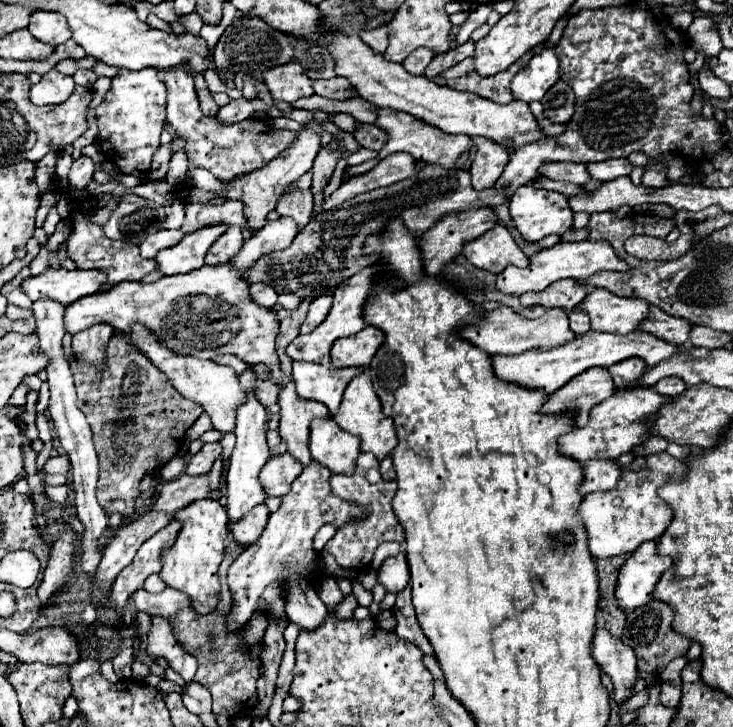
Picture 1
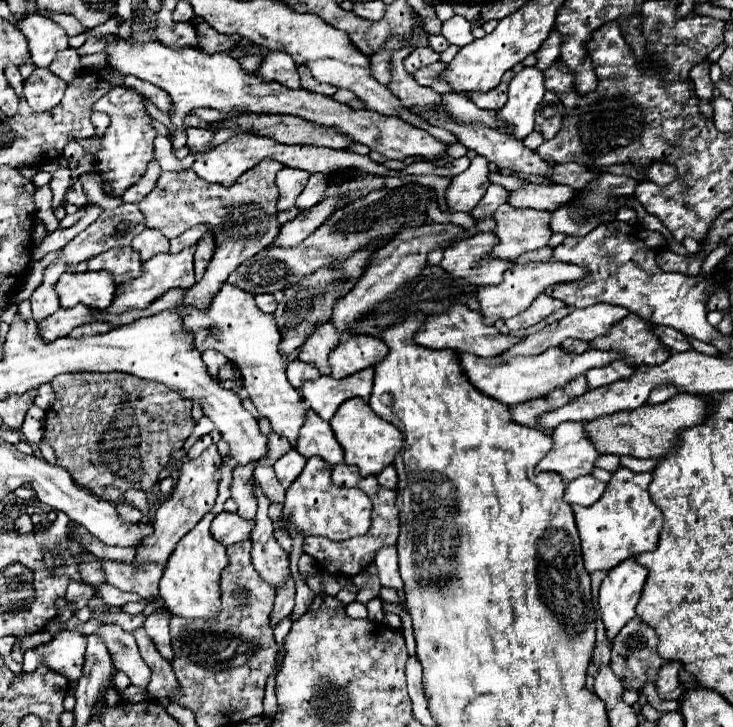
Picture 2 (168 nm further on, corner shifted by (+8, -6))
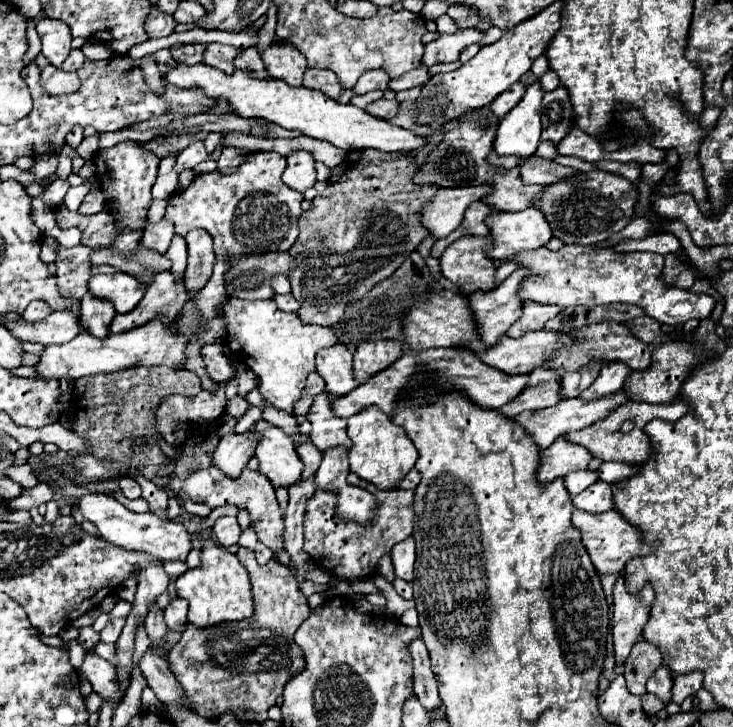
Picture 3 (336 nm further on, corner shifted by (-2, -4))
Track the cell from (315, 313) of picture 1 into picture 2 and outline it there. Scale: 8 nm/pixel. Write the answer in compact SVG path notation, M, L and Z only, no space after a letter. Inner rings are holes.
M331 322L321 324L313 336L309 336L305 340L305 344L301 346L301 354L299 360L301 362L309 362L313 366L317 366L317 370L323 376L331 374L331 366L329 366L329 354L331 350L335 350L335 346L339 344L339 334L333 328Z

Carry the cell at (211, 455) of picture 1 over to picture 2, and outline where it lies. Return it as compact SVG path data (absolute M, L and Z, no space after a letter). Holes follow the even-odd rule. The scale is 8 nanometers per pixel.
M209 446L199 458L195 460L187 460L181 464L179 470L179 480L175 484L175 492L169 496L167 502L163 502L157 512L155 512L155 520L153 520L153 528L155 532L151 536L145 538L143 546L137 548L137 564L143 562L155 562L159 566L165 566L169 554L173 552L173 546L177 546L177 542L213 508L215 498L217 498L217 480L215 480L215 472L221 466L221 456L217 452L217 446Z

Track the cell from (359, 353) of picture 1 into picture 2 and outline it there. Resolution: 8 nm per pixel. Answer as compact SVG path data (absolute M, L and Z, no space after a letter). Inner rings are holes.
M351 336L347 342L341 342L331 354L331 376L333 378L345 378L349 374L355 374L363 368L375 366L387 356L387 346L381 338L373 336Z

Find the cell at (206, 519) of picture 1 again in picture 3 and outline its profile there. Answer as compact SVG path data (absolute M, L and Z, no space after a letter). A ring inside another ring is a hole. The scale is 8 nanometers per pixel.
M213 538L203 540L201 566L181 574L175 580L175 590L179 598L189 602L189 622L195 626L211 626L227 620L243 620L253 614L247 568L227 548L215 544Z

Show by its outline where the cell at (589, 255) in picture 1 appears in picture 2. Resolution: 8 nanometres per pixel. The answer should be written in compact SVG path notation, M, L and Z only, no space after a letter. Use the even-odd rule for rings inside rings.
M535 262L527 266L513 266L505 272L505 280L497 286L485 286L477 288L477 300L481 306L481 314L485 324L495 324L497 320L507 320L525 308L531 306L531 302L549 286L557 282L573 282L585 276L585 268L575 264L563 264L563 262Z

